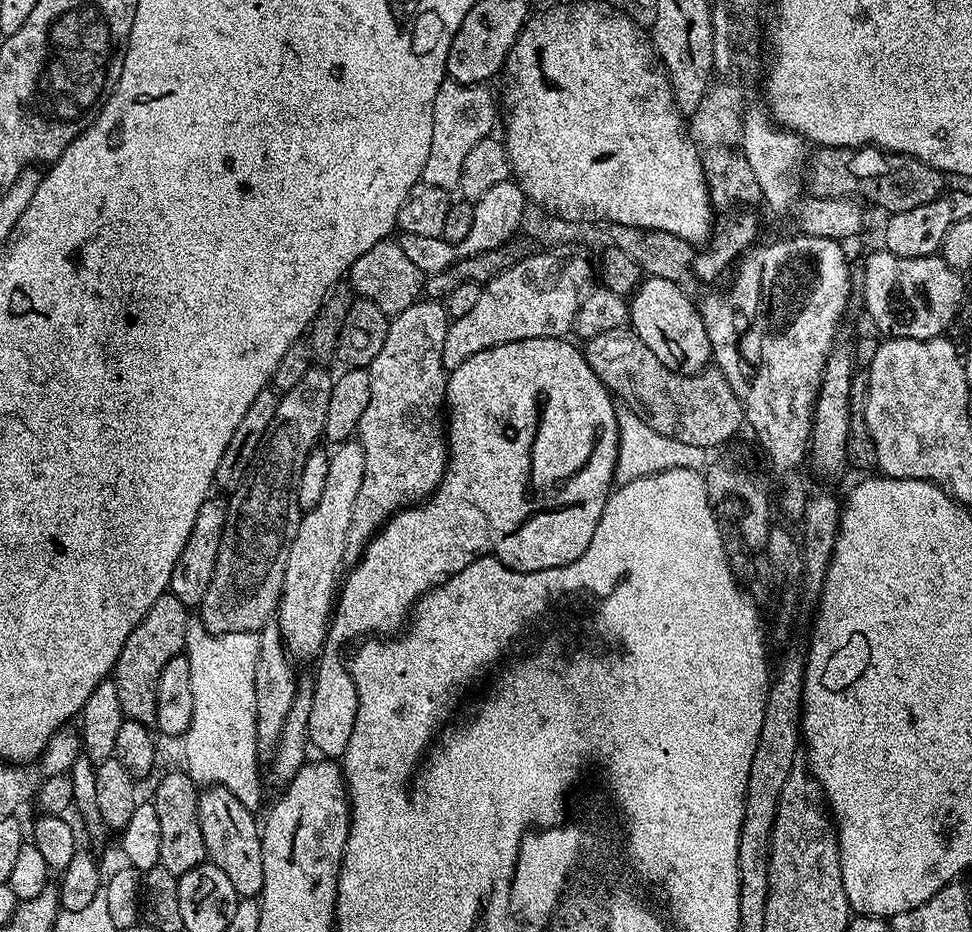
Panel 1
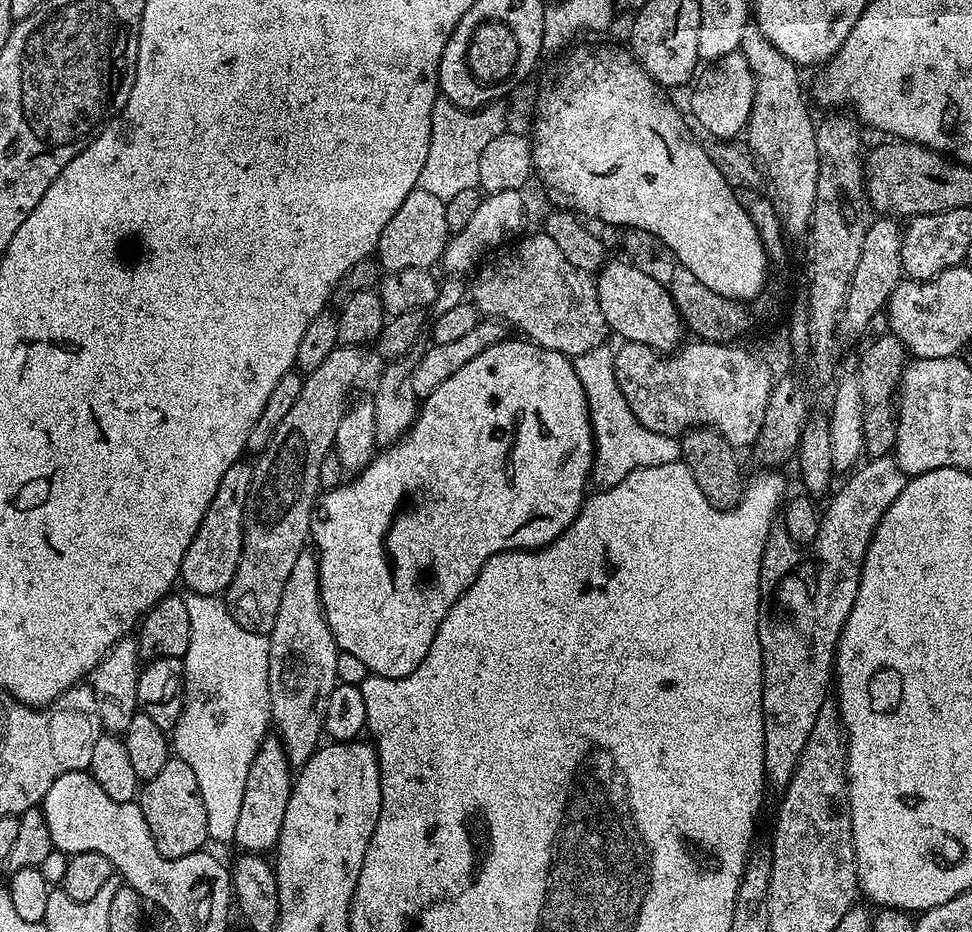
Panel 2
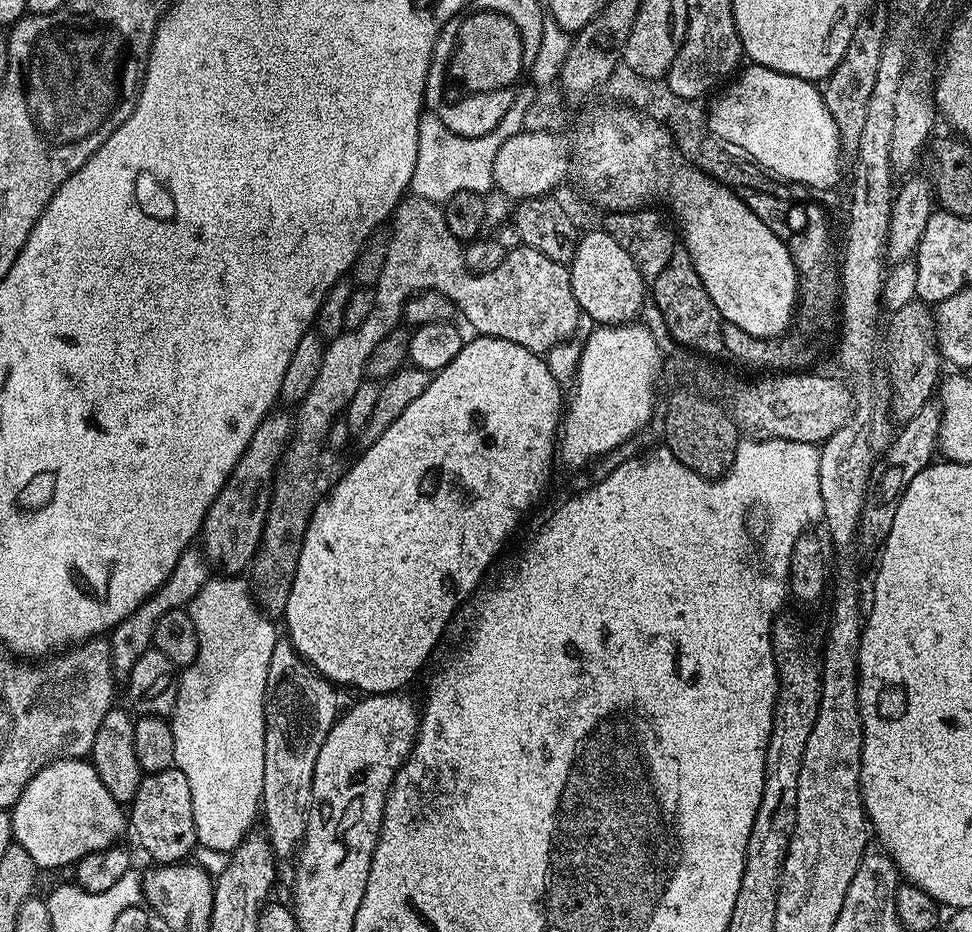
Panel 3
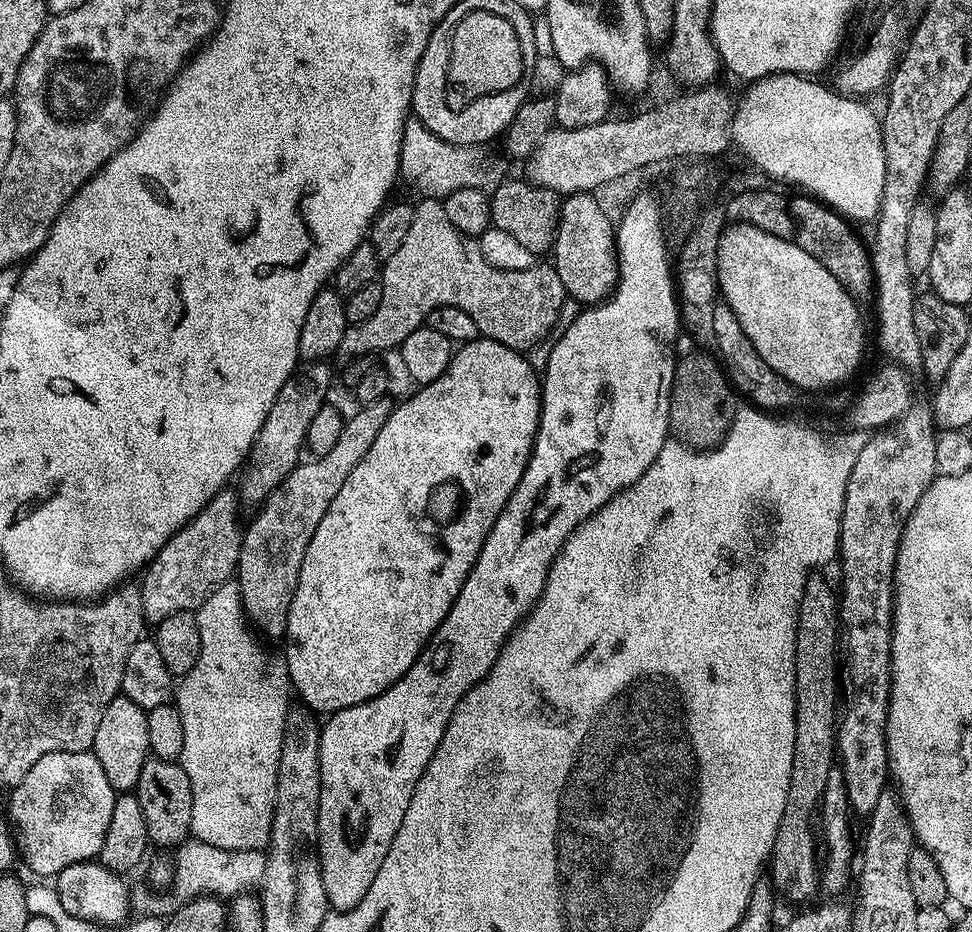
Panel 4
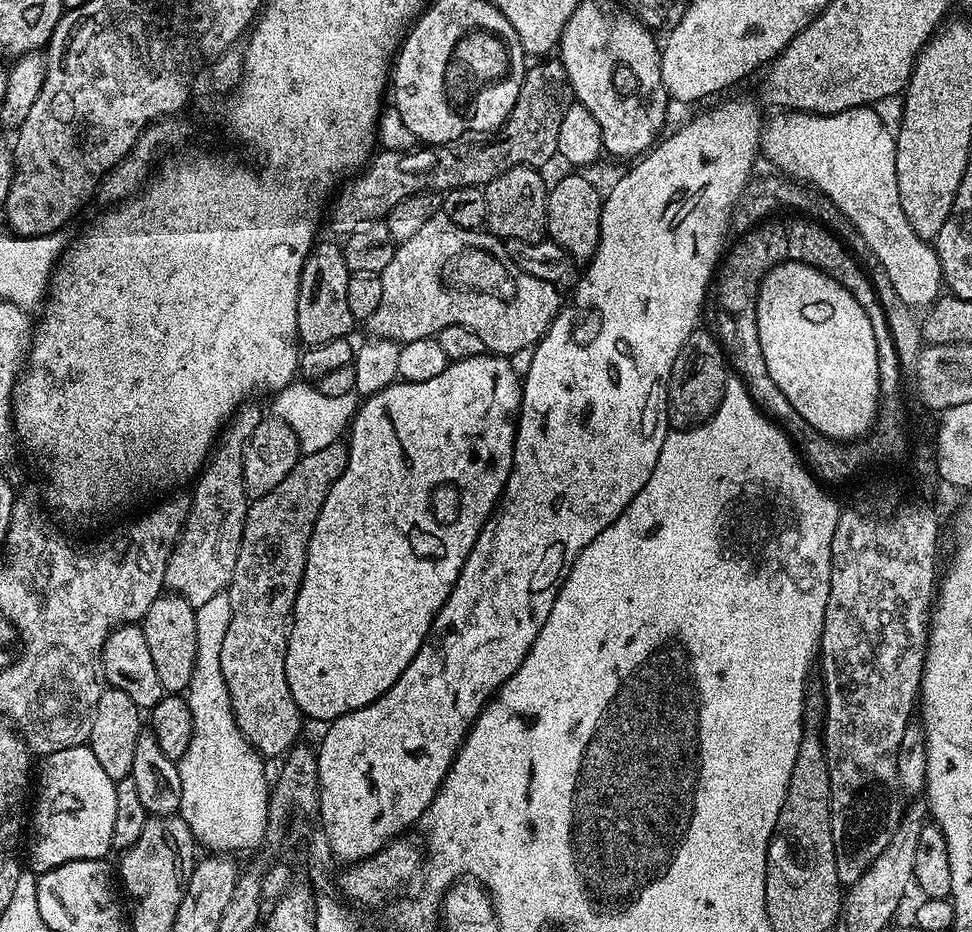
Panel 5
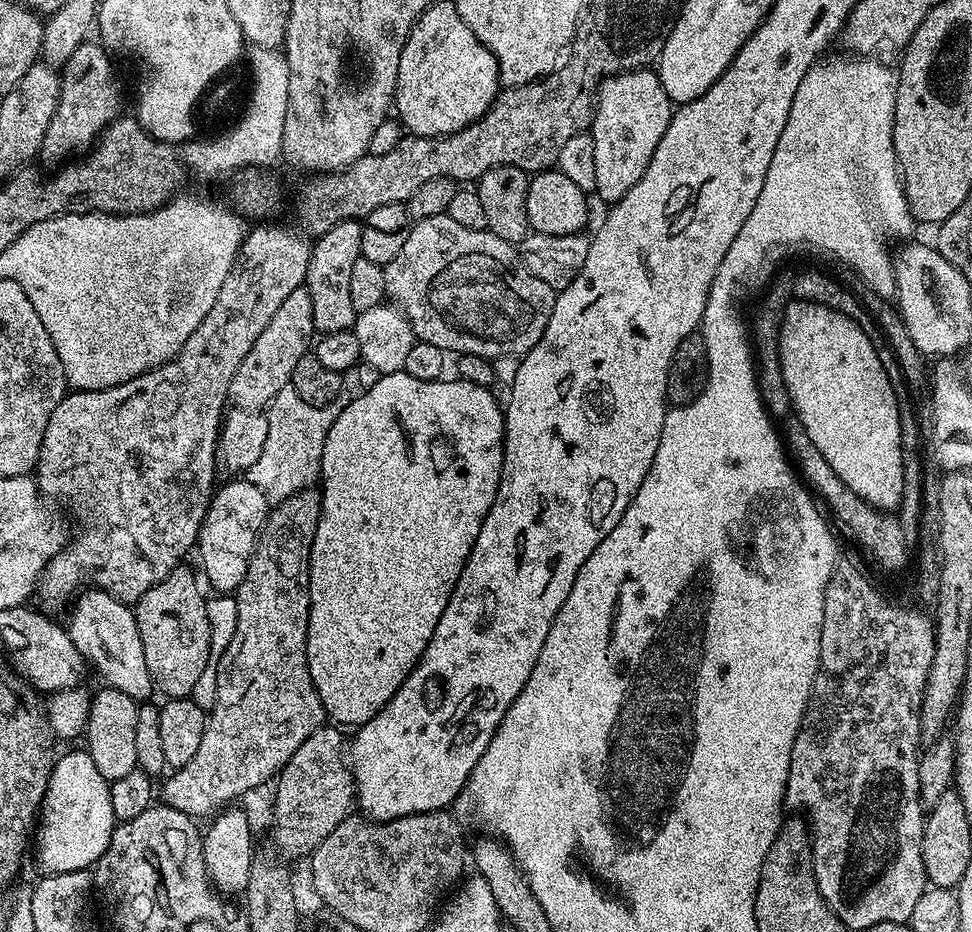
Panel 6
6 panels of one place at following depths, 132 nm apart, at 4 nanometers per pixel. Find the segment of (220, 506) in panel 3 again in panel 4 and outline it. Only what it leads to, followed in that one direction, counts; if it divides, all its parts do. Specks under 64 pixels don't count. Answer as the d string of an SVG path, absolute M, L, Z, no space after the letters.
M328 362L305 363L297 367L286 386L278 390L278 398L274 398L274 406L270 406L270 414L266 414L266 422L262 422L260 433L252 444L252 451L238 476L238 496L245 505L256 506L263 502L292 473L301 459L300 447L303 446L316 415L324 408L324 399L332 388L332 380L334 384L334 372L332 376L330 365Z

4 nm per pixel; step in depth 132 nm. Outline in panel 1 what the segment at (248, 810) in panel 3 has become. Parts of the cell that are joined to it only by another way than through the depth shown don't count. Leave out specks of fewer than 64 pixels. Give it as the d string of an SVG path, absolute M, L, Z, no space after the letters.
M198 618L188 621L184 652L190 662L190 690L194 690L194 718L188 733L182 737L186 771L197 785L230 790L238 802L255 809L256 805L256 711L254 710L254 665L258 663L258 635L255 632L235 632L213 636L204 631Z

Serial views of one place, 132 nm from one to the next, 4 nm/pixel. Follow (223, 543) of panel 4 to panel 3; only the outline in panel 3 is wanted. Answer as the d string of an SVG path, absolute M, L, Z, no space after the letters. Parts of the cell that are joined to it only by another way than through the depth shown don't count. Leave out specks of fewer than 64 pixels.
M199 547L188 548L180 555L172 573L160 586L155 594L146 598L134 614L112 629L108 645L110 646L110 658L112 659L112 674L117 681L127 681L130 670L134 670L134 662L142 658L142 654L152 647L152 635L154 626L158 626L158 618L162 614L170 614L170 610L178 610L192 603L194 594L202 590L202 586L210 579L210 565Z

